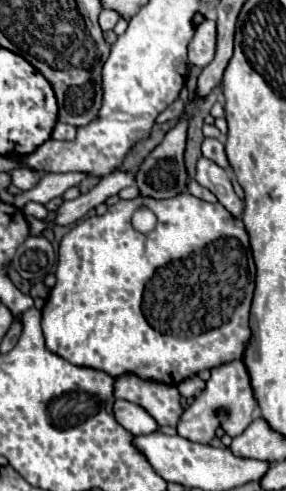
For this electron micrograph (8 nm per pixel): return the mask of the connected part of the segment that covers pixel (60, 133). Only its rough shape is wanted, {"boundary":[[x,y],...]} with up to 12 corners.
{"boundary":[[57,123],[53,139],[73,141],[75,127],[67,123]]}

